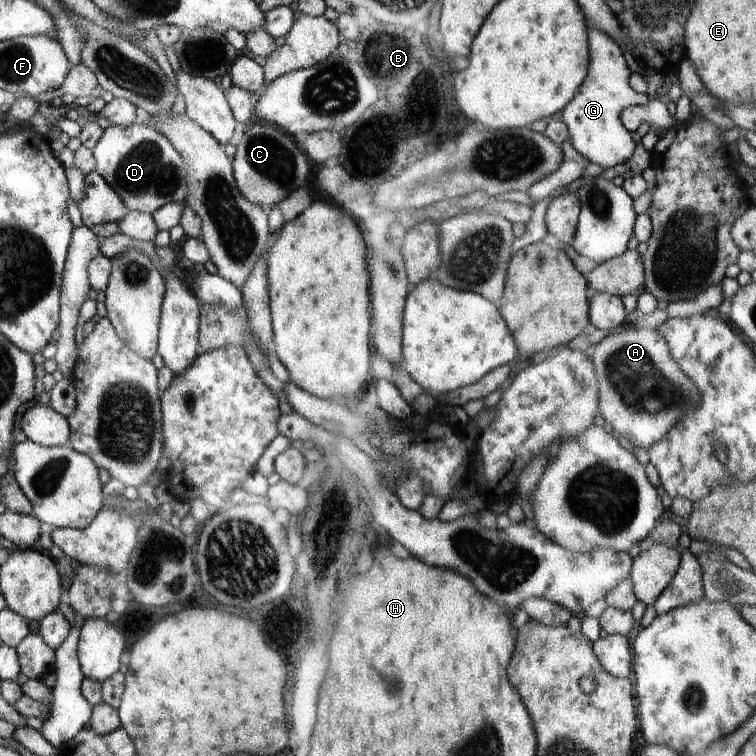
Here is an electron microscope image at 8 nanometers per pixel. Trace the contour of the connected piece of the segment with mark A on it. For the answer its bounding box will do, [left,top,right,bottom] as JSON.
[591,327,701,450]

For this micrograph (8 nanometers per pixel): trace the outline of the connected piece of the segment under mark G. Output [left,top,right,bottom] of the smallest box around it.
[562,28,649,168]

